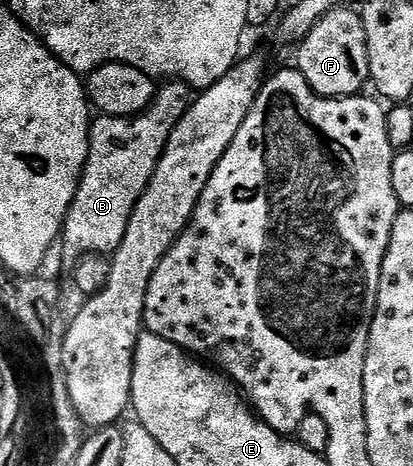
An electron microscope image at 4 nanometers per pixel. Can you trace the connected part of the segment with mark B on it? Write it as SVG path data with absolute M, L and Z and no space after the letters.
M169 79L158 88L152 103L142 113L137 113L133 117L101 115L90 124L87 163L79 187L75 191L75 199L65 217L65 228L59 238L59 250L61 249L69 267L75 266L81 258L89 254L111 255L121 246L123 235L127 235L127 223L131 223L131 215L135 211L143 191L147 191L147 187L151 183L151 175L155 175L155 167L159 167L159 159L169 146L171 131L175 131L179 119L183 119L190 104L190 86L186 85L184 81Z

